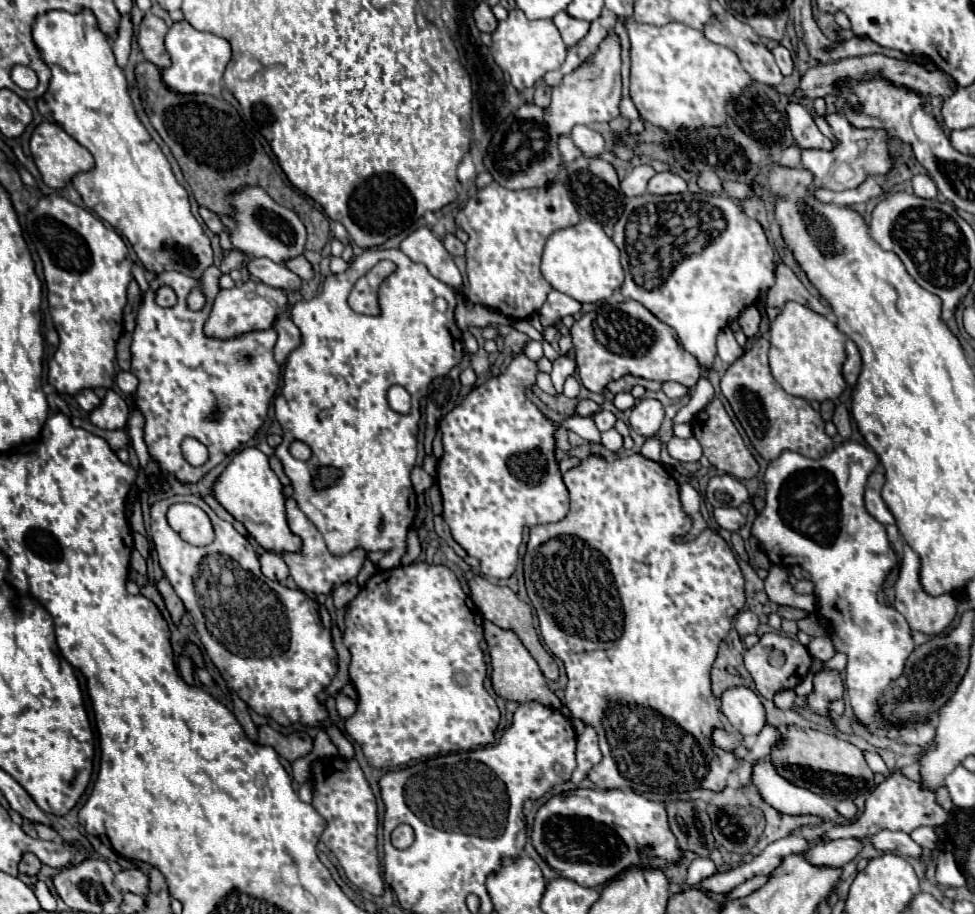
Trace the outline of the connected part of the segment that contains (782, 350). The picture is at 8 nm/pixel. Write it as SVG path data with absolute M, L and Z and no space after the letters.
M789 301L781 315L771 323L771 351L769 351L769 363L771 373L775 381L785 389L785 393L793 397L801 397L805 401L825 401L825 399L837 399L845 387L847 381L843 377L843 363L847 359L845 355L845 335L837 329L833 321L827 317Z

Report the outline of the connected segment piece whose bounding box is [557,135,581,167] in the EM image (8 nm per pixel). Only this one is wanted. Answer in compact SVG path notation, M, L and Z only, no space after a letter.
M563 135L563 139L557 139L557 147L559 147L561 155L563 155L563 165L565 165L565 167L581 155L579 149L577 149L577 147L571 143L571 139L565 137L565 135Z

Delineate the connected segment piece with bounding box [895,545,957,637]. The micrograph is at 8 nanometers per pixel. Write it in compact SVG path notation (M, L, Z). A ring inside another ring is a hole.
M905 545L905 551L903 551L903 561L901 561L901 573L899 573L899 579L895 583L895 593L897 593L897 599L895 599L895 609L907 619L909 627L913 631L921 631L925 635L941 635L949 623L955 619L955 599L951 595L939 595L939 597L931 597L923 591L921 583L919 583L919 555L915 555L915 551L911 551L911 547Z

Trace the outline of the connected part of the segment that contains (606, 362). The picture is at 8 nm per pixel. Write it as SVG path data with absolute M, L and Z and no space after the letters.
M623 301L617 305L603 303L595 311L581 315L571 327L571 341L579 379L593 393L601 393L609 381L621 379L627 373L659 383L675 381L683 387L695 387L699 379L699 363L681 349L675 331L637 301Z

